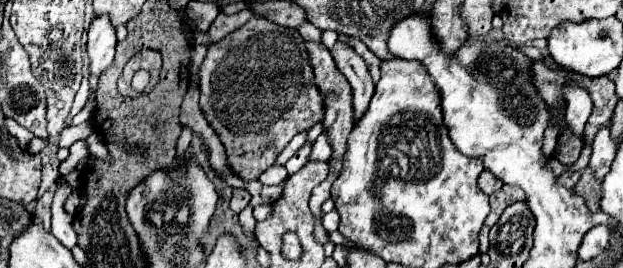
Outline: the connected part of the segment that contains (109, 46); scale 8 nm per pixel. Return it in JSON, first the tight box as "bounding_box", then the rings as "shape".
{"bounding_box":[88,17,116,75],"shape":[[[96,17],[88,29],[88,57],[90,57],[90,75],[102,75],[114,63],[116,33],[110,27],[106,17]]]}

